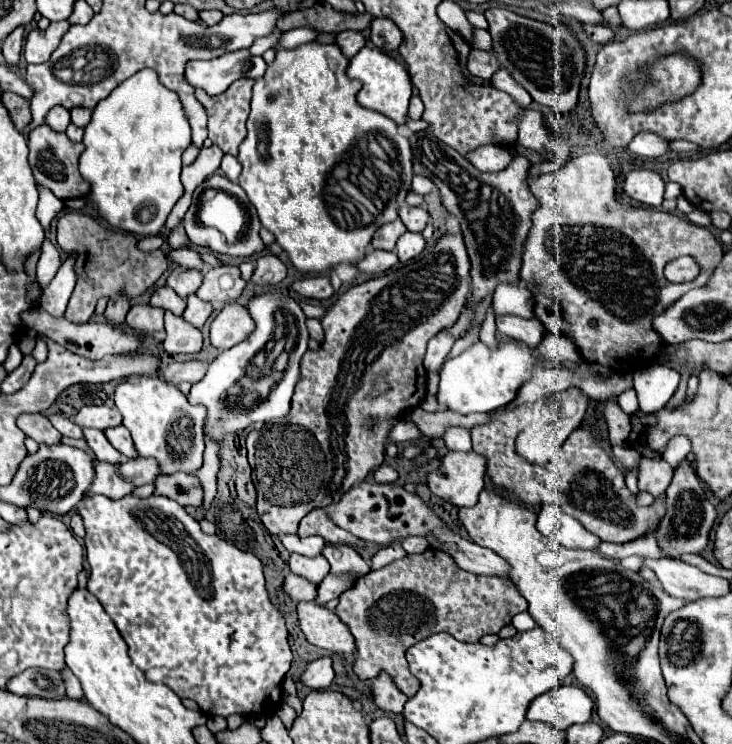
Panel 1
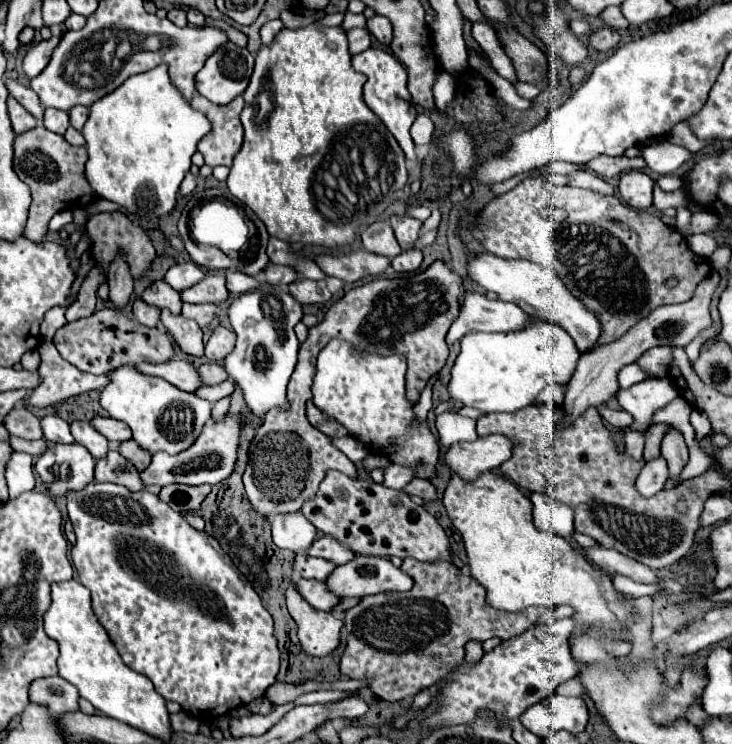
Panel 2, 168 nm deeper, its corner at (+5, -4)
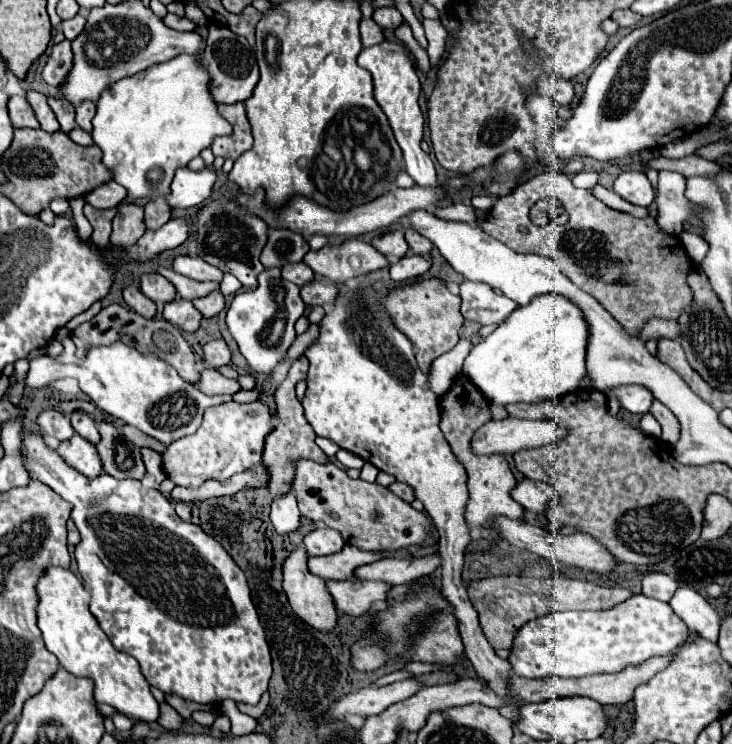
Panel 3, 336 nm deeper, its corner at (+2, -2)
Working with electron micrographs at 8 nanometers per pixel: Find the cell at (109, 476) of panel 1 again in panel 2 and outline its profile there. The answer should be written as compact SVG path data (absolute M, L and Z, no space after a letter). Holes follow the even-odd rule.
M110 447L104 459L96 463L96 481L110 481L128 487L130 491L140 491L144 487L138 469L118 453L118 447Z

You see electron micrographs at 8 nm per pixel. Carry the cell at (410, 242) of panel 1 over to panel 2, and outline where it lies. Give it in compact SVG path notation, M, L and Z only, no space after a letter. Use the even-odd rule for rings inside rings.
M418 249L402 251L398 257L392 259L394 271L416 271L422 263L422 253Z

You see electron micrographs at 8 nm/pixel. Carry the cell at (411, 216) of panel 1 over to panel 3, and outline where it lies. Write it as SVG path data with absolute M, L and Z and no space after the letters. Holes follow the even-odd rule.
M409 227L405 229L405 241L409 243L411 251L417 253L417 255L427 253L427 251L431 251L431 247L433 247L433 243L431 243L427 237L421 237L421 233L417 233L415 229L409 229Z

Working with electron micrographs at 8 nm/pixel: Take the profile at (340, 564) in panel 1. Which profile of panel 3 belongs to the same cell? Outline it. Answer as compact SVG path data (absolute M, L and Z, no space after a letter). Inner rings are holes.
M315 529L305 535L305 549L307 555L333 555L343 549L343 537L333 529Z

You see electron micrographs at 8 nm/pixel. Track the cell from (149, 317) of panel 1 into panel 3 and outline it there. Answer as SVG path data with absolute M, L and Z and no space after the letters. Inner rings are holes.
M129 285L129 287L123 291L123 299L125 299L125 303L127 303L135 313L143 315L145 319L153 319L155 313L157 313L155 303L153 303L149 297L145 297L145 295L139 291L137 285Z

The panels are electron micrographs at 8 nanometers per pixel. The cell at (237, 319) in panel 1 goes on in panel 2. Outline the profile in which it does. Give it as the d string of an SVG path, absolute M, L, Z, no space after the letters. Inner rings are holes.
M218 327L206 343L206 357L210 361L224 361L226 355L234 349L234 333L230 329Z

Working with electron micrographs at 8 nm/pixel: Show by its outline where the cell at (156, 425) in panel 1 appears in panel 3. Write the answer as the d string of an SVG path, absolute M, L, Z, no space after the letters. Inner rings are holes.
M62 327L55 334L55 338L65 347L65 351L57 359L51 359L49 355L33 357L31 369L25 377L25 385L31 389L41 389L57 379L73 377L77 379L81 391L85 391L97 403L97 407L125 421L127 425L141 429L143 433L161 441L163 445L171 445L181 437L193 435L199 429L203 411L207 407L231 399L225 395L215 395L215 397L203 395L191 383L183 381L177 375L177 371L159 357L141 355L133 347L123 345L119 341L109 347L95 347L87 353L85 359L79 359L75 355L75 345L67 336L67 332L68 329Z

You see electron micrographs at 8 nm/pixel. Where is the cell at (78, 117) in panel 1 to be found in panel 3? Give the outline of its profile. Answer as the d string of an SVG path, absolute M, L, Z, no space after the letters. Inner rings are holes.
M83 101L81 105L75 107L75 121L87 133L91 131L91 119L93 119L93 115L95 115L95 103L93 101Z

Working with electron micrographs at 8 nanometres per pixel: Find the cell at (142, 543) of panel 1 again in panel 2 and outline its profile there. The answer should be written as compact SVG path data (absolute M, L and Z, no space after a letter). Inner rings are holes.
M90 483L82 491L68 491L66 509L68 509L68 517L74 525L74 533L76 533L76 545L72 547L70 557L72 557L72 565L78 573L78 581L90 589L94 613L96 613L100 625L106 629L106 633L108 633L110 641L114 643L116 651L120 653L122 661L130 669L146 675L154 683L156 691L166 701L176 701L186 713L194 715L198 719L226 715L230 709L234 709L238 705L246 705L266 693L266 689L276 681L278 667L280 667L280 651L278 651L276 639L272 635L272 631L274 631L272 617L264 609L258 593L254 593L250 583L246 579L242 579L238 569L226 559L222 547L218 545L218 541L214 537L190 527L186 523L184 515L172 511L166 503L160 501L158 495L152 495L146 489L132 493L126 487L116 485L116 483Z

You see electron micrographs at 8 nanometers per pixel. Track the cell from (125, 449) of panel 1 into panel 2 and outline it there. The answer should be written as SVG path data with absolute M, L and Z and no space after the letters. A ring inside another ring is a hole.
M132 439L128 441L128 443L122 443L120 447L118 447L118 451L122 451L122 455L126 455L126 459L130 459L136 467L138 467L138 471L144 471L148 465L150 465L150 461L152 461L152 455L150 455L150 451L144 451L138 443L134 443Z

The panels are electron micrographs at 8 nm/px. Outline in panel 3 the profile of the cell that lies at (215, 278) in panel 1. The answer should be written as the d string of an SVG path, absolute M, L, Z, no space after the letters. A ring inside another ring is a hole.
M161 267L159 273L161 273L163 277L167 277L167 279L175 285L177 295L179 295L181 299L187 299L187 301L193 301L193 299L197 299L197 297L205 297L207 293L219 289L219 283L197 283L197 281L193 281L193 279L187 279L187 277L183 277L183 275L177 275L177 273L171 271L171 269L163 269L163 267Z

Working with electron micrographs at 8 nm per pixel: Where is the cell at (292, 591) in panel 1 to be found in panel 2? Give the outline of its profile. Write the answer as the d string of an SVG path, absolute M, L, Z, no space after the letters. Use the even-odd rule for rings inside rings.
M298 579L298 591L308 599L310 605L314 605L320 611L332 611L342 597L334 595L326 581L316 581L316 579Z

